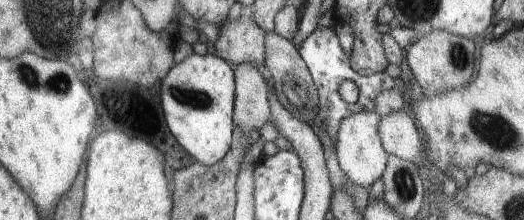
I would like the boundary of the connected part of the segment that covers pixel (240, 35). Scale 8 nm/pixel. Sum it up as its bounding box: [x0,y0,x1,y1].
[213,16,264,65]

